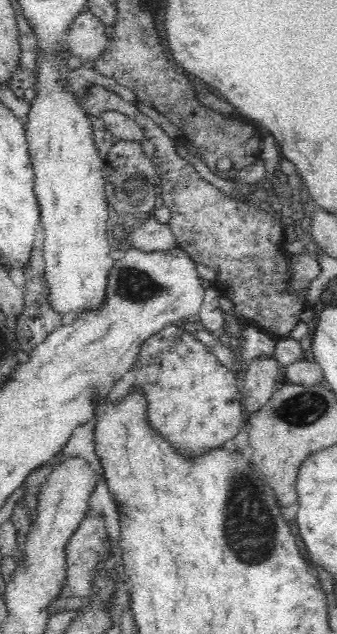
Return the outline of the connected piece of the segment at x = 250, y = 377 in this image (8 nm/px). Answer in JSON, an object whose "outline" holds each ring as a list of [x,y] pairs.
{"outline":[[[273,354],[254,356],[247,363],[242,376],[246,414],[252,414],[264,406],[274,394],[274,382],[278,376],[279,362]]]}

